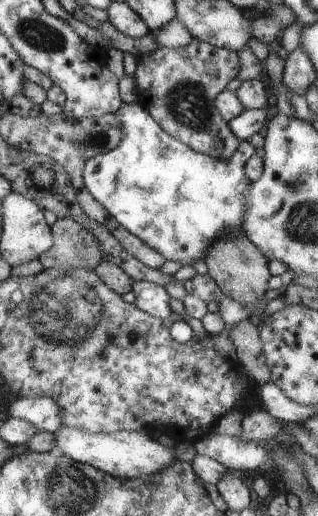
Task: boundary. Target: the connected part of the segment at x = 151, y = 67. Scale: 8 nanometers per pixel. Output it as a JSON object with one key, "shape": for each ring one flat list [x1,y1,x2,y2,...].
{"shape":[[192,37,184,47,159,47,140,58,134,73,138,103,162,131,201,154,217,160,232,159,240,140,217,114,214,102,221,91,226,90,226,85,240,73,238,54]]}

